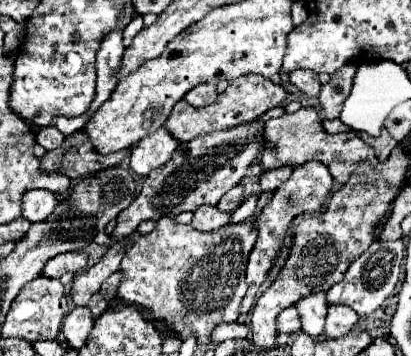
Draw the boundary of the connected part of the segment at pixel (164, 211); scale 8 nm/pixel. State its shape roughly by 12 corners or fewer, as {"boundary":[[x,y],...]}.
{"boundary":[[264,121],[182,143],[144,179],[112,239],[216,205],[256,159]]}

